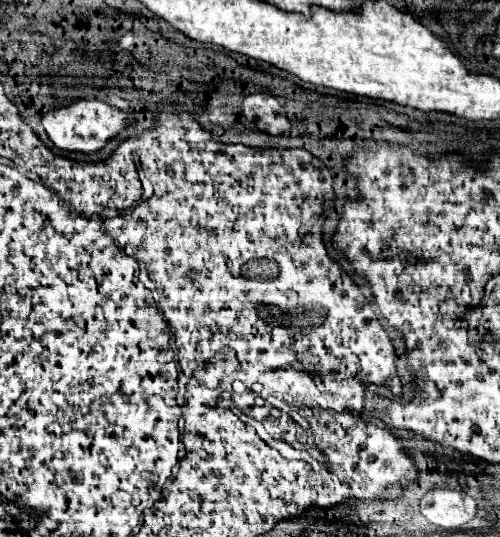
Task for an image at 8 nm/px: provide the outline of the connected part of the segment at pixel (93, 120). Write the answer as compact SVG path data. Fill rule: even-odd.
M75 101L71 105L55 107L51 113L45 113L43 127L55 147L59 147L63 151L95 153L133 119L135 119L133 115L127 115L101 101Z

